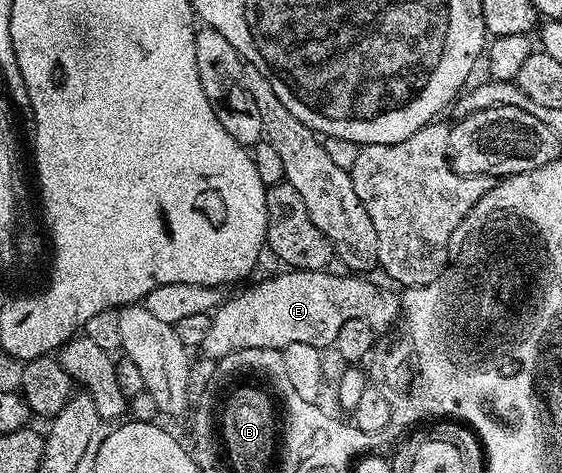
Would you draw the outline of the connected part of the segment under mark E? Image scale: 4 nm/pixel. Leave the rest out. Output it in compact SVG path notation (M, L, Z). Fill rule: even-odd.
M282 271L262 281L239 297L223 300L214 310L208 336L200 349L205 356L219 359L242 348L272 348L285 351L288 343L333 346L340 327L348 319L364 319L375 331L390 329L400 317L400 297L381 289L362 275L341 277L335 271Z

